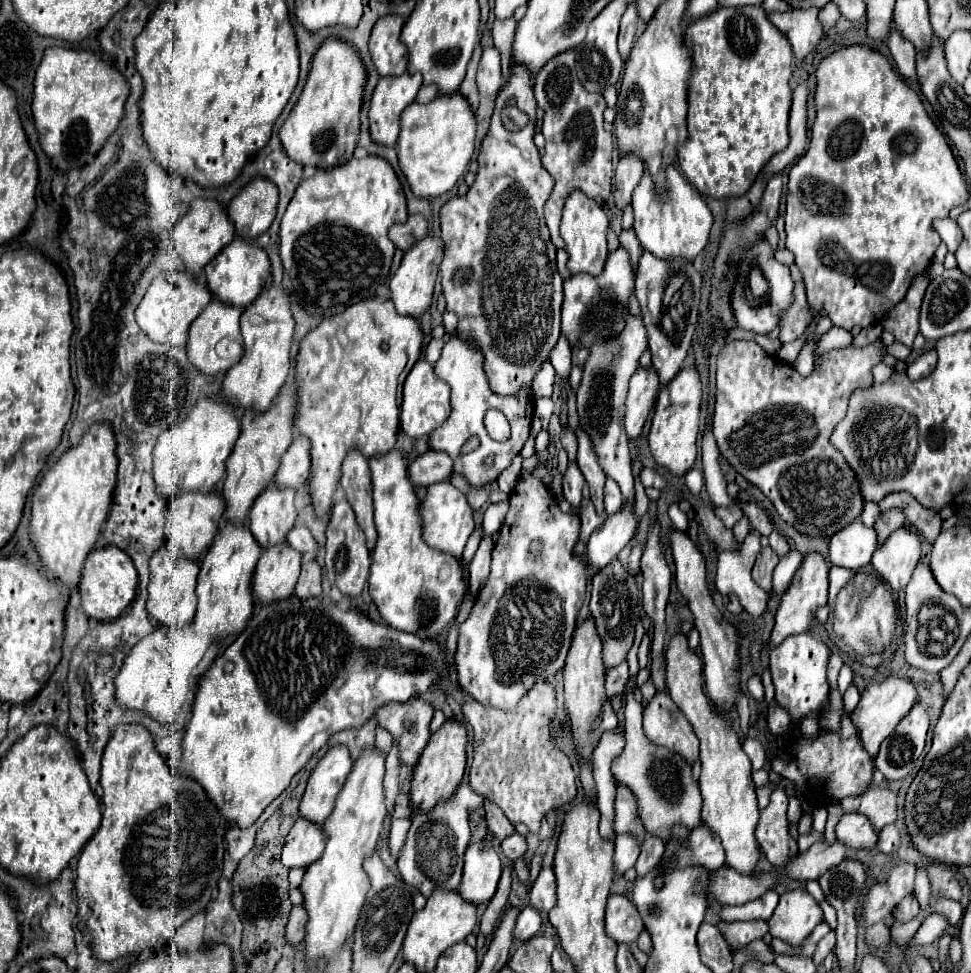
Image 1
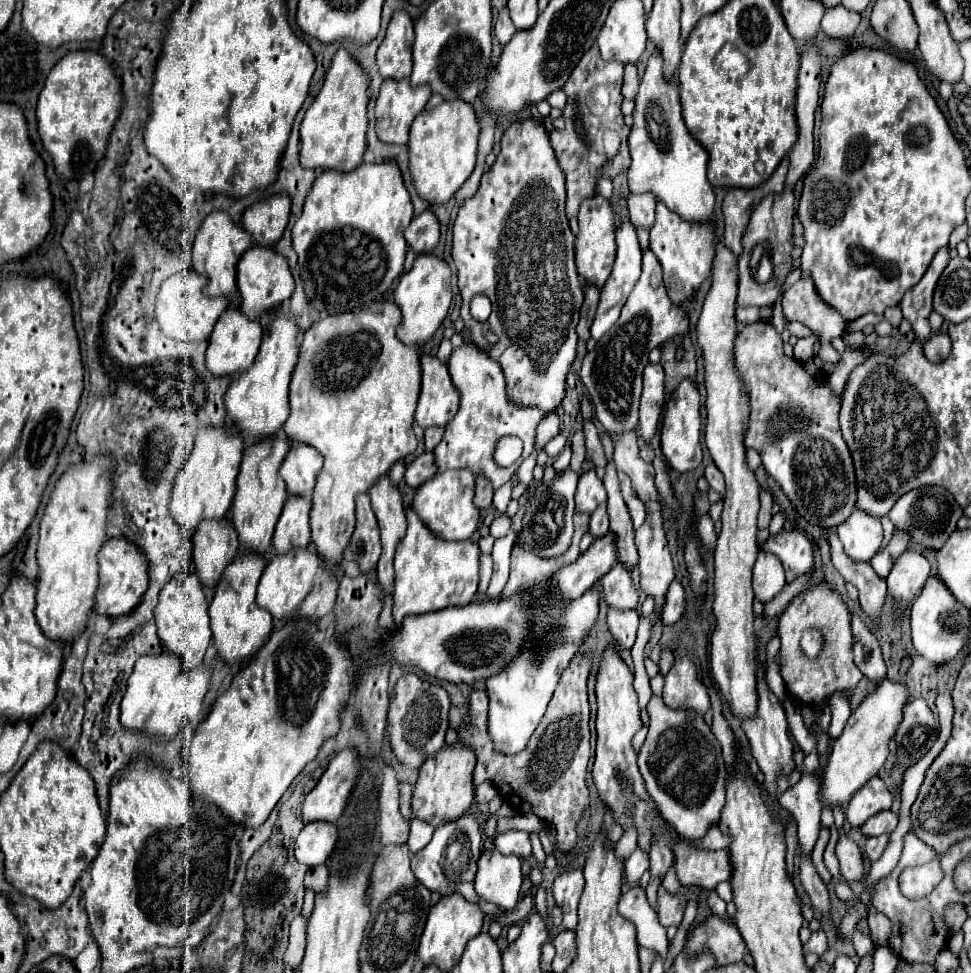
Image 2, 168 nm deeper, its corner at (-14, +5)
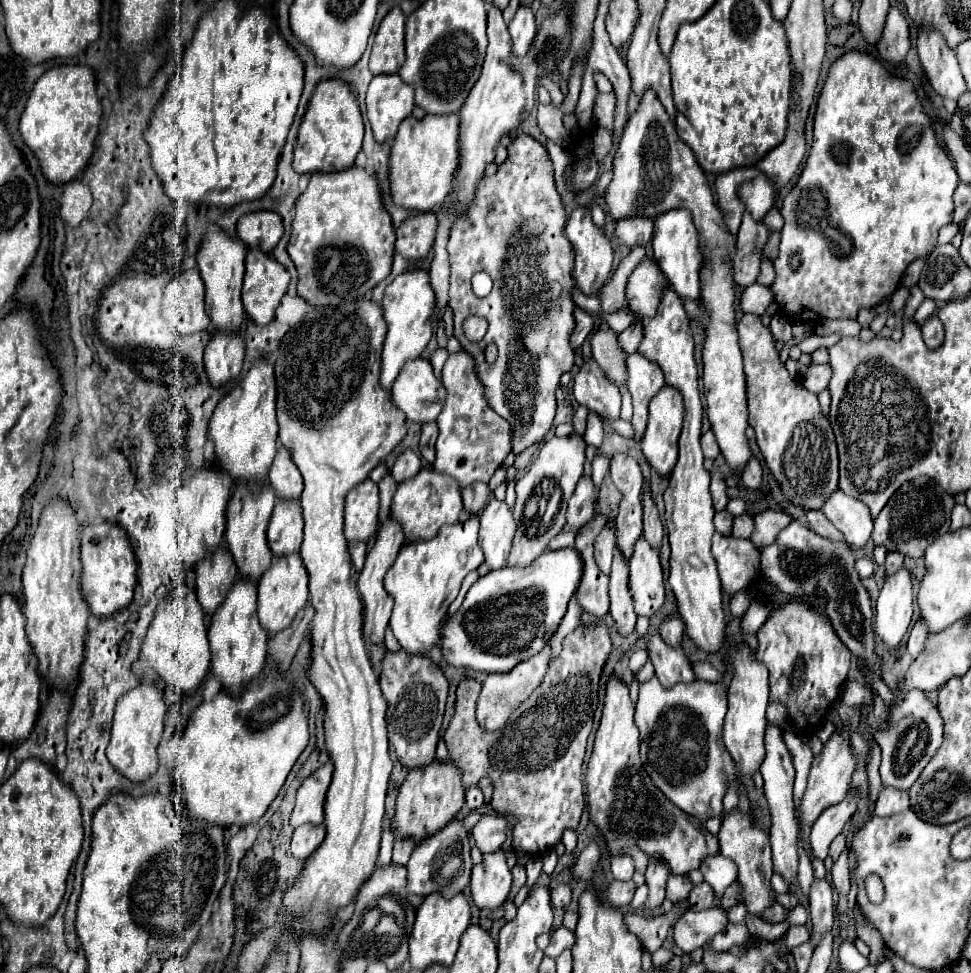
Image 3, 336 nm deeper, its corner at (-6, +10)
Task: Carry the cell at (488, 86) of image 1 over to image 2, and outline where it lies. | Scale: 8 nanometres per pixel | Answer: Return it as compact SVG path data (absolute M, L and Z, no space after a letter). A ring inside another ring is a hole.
M505 5L505 7L501 9L497 21L495 21L495 35L497 35L497 39L499 39L501 45L507 45L507 41L511 39L511 35L513 35L515 31L517 31L517 29L515 29L515 25L513 25L513 21L511 21L511 17L509 17L509 9L507 9L507 5Z

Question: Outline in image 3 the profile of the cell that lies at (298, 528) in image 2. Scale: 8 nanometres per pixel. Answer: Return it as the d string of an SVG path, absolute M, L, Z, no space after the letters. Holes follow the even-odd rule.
M279 500L267 528L269 548L275 556L299 552L303 540L303 516L299 500Z

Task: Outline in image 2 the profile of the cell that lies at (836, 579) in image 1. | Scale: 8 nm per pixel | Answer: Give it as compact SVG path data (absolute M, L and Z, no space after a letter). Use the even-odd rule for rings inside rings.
M827 529L827 539L831 545L831 559L837 571L845 577L845 581L851 581L859 589L859 603L867 615L867 619L877 619L881 613L881 607L887 599L887 585L885 579L881 579L869 563L853 561L845 551L843 545L833 529Z

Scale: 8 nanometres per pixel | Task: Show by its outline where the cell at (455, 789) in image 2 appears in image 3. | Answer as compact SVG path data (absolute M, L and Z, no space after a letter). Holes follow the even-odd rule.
M433 760L431 764L421 768L421 776L419 776L419 768L413 768L407 774L405 782L399 788L397 810L395 810L395 818L391 820L391 826L397 832L397 840L399 838L423 840L435 834L447 822L455 820L463 804L465 804L465 788L463 788L461 770L457 768L457 764L453 760L443 760L443 762Z

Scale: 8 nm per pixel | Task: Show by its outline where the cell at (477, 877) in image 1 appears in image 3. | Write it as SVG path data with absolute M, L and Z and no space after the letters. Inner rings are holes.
M503 850L483 854L483 862L473 866L471 896L479 908L499 908L511 890L511 870Z

